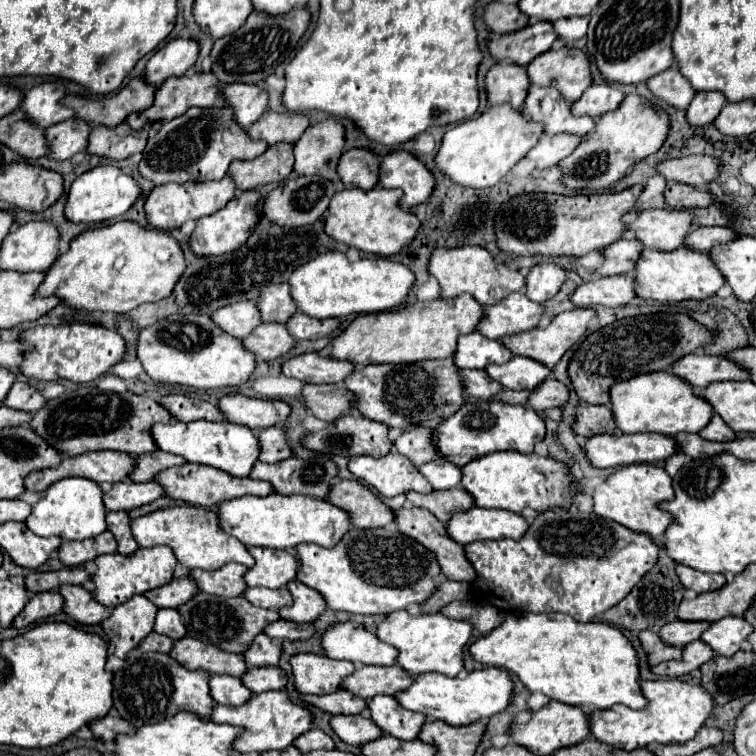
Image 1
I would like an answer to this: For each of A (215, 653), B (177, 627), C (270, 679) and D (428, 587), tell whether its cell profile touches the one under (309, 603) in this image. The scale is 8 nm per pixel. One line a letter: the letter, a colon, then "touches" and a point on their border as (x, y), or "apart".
A: apart
B: apart
C: apart
D: touches (314, 589)

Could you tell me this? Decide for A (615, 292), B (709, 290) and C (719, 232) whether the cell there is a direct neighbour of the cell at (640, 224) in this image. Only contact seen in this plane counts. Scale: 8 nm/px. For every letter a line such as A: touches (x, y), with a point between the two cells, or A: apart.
A: apart
B: touches (664, 249)
C: touches (687, 235)

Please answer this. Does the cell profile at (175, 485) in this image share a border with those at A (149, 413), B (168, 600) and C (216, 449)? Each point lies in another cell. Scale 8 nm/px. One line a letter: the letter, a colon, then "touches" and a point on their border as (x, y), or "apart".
A: apart
B: apart
C: touches (219, 469)

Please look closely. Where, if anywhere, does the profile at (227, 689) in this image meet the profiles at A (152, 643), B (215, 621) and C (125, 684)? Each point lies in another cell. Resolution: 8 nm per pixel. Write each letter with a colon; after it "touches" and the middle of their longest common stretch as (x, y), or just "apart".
A: apart
B: apart
C: touches (209, 691)

